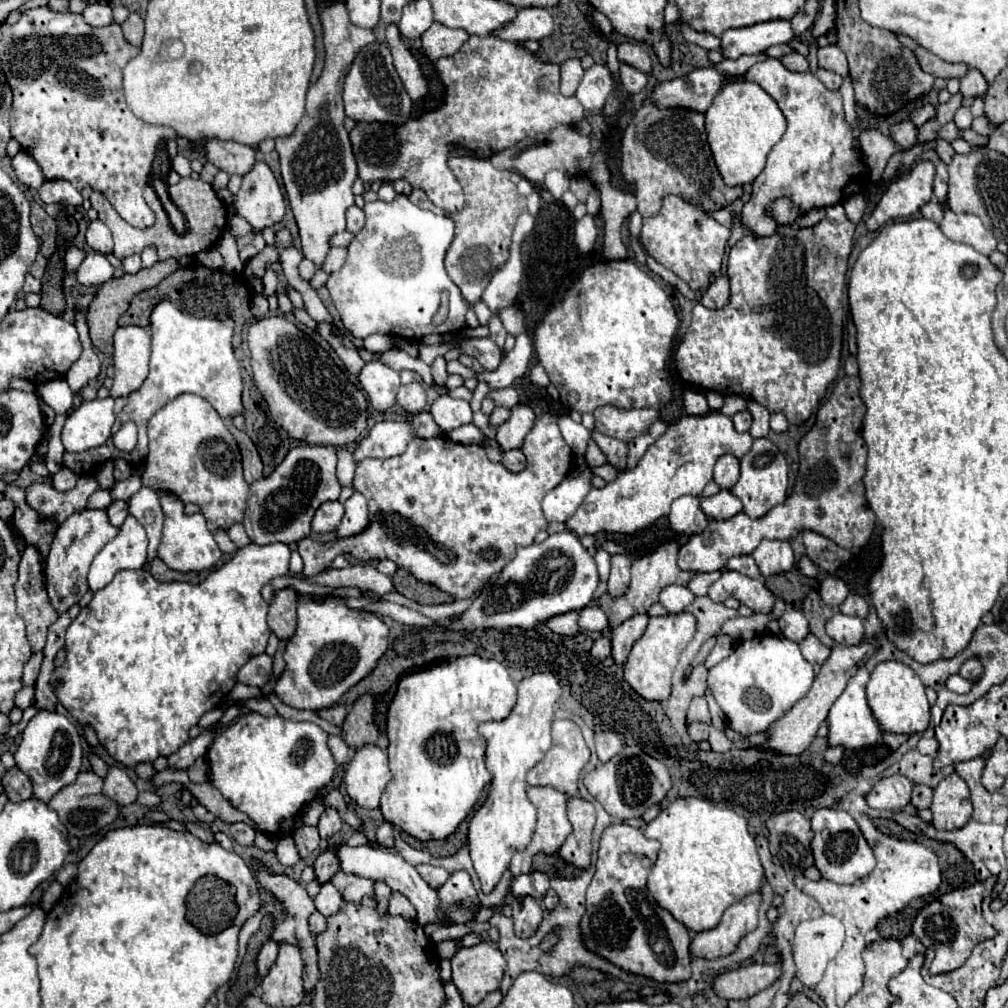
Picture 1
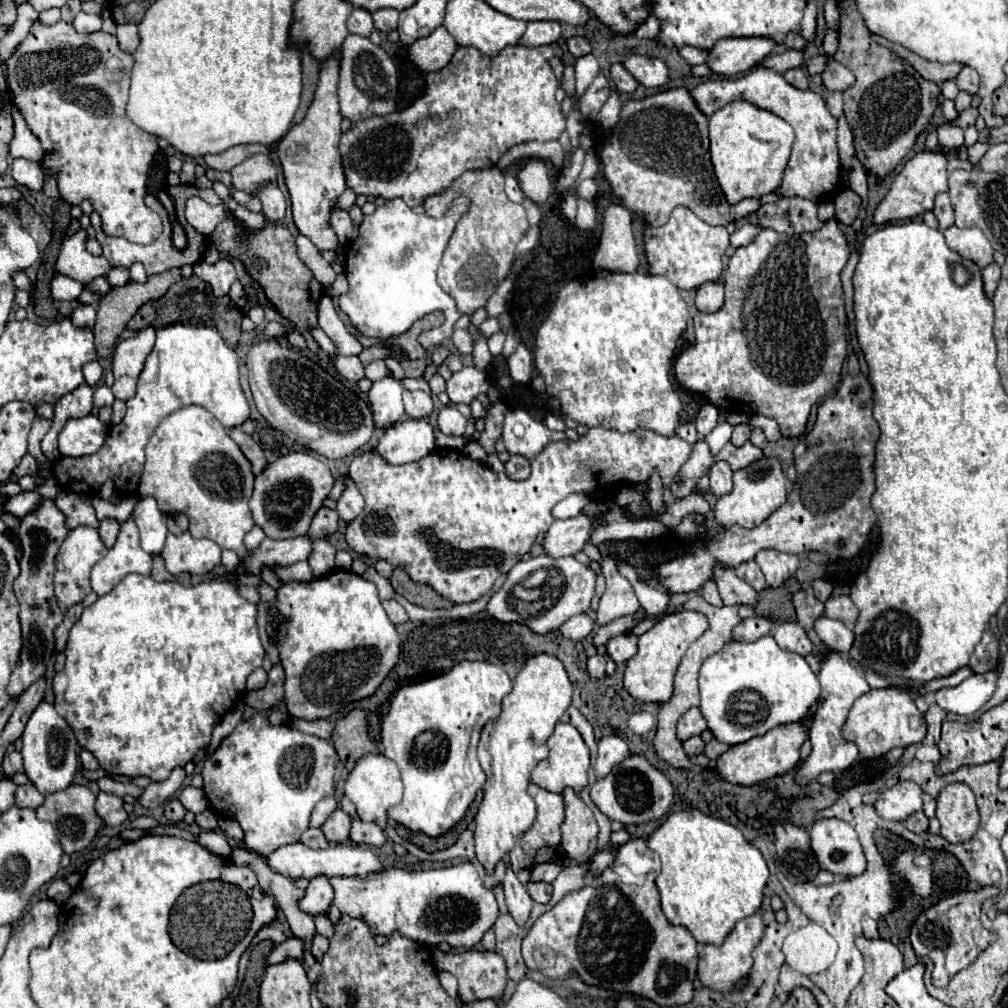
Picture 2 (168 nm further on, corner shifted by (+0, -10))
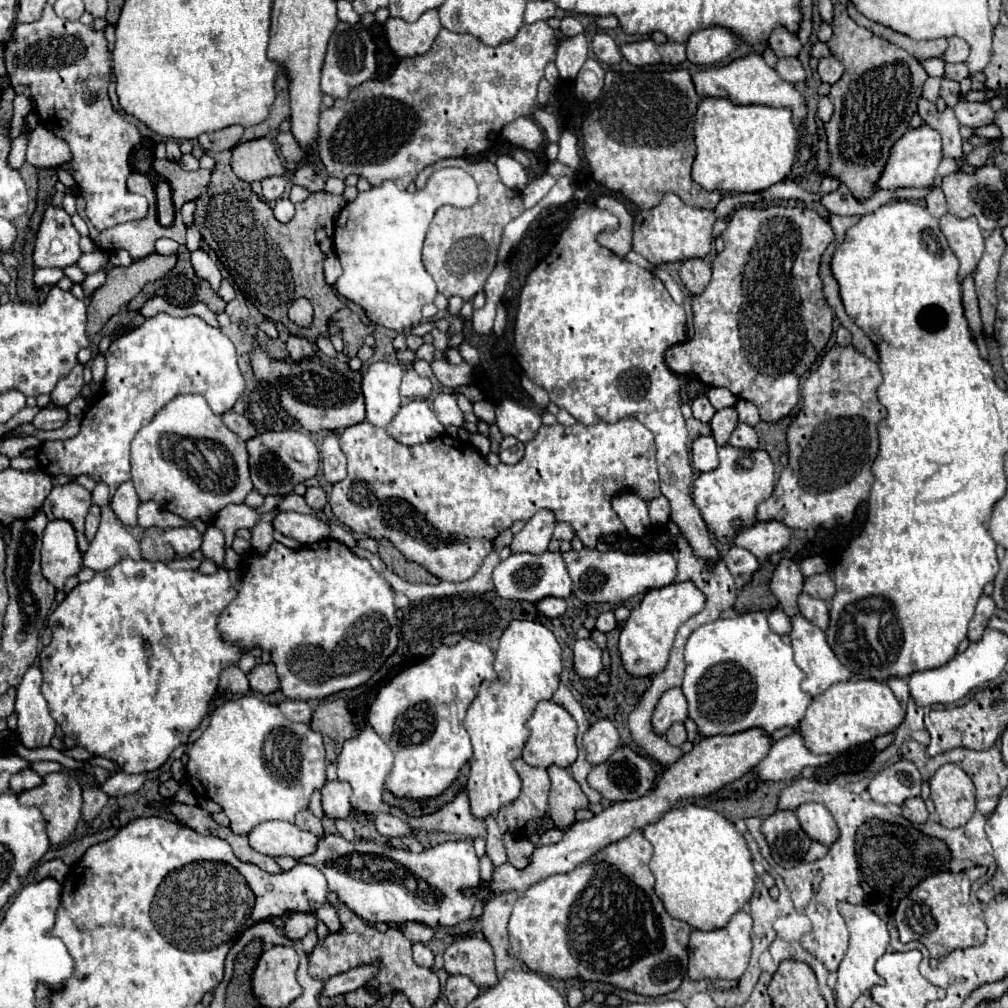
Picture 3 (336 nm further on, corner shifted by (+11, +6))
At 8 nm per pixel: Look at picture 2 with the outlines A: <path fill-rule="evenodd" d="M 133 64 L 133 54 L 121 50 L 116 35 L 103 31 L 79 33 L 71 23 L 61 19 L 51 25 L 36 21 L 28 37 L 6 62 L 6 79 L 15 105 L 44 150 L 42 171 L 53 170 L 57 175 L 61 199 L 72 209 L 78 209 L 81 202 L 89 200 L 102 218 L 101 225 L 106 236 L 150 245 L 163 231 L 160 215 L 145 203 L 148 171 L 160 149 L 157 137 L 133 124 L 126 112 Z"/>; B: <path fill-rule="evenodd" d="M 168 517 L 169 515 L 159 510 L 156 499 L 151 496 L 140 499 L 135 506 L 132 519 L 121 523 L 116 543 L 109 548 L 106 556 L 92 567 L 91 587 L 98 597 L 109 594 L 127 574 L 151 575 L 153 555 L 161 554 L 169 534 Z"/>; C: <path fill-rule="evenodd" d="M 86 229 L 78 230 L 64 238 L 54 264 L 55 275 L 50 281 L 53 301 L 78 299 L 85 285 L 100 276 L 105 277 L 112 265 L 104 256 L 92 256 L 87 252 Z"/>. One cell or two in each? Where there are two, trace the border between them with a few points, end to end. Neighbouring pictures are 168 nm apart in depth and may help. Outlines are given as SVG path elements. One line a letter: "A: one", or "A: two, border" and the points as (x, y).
A: one
B: two, border (133, 518), (133, 522), (138, 529), (140, 546), (152, 555)
C: two, border (55, 273), (72, 277), (84, 285)

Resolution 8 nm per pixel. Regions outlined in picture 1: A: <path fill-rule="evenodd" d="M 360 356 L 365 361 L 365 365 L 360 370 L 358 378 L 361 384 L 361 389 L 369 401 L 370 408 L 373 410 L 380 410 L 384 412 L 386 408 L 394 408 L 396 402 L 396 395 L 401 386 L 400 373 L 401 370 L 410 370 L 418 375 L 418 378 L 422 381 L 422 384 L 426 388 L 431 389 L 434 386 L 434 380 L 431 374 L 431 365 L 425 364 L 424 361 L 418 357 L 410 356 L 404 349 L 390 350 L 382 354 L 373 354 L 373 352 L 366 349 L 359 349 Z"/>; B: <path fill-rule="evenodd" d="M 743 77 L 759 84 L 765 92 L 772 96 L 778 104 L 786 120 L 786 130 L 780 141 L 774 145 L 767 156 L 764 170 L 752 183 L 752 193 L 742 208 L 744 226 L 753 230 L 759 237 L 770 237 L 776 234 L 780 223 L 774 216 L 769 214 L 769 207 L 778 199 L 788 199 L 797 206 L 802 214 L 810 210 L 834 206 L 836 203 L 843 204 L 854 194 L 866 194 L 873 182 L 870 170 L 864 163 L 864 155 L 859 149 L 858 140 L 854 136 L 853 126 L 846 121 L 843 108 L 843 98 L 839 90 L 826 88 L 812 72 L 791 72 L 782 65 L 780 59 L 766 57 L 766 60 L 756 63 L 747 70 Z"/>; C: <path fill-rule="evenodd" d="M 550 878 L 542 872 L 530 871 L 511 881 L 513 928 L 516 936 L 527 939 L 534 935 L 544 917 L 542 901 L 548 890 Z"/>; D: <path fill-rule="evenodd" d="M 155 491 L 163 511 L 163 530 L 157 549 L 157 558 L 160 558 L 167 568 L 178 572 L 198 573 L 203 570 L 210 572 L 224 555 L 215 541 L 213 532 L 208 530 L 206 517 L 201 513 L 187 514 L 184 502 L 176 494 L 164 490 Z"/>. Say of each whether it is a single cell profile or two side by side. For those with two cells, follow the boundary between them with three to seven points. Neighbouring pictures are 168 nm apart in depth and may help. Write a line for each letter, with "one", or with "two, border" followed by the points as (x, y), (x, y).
A: two, border (365, 362), (377, 358), (398, 372)
B: one
C: two, border (512, 899), (527, 895), (535, 897), (541, 902)
D: one

